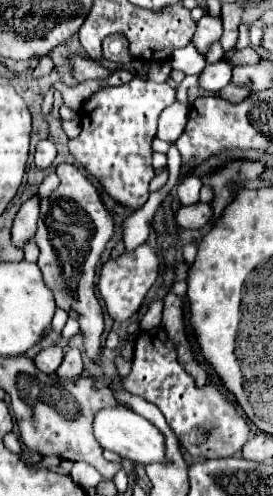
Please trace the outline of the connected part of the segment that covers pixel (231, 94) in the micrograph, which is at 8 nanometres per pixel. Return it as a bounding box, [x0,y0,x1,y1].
[220,84,250,102]

